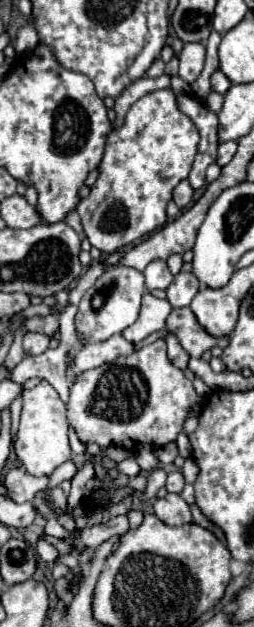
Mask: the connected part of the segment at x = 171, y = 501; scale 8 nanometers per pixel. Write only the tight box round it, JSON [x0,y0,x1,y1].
[153,493,193,525]

